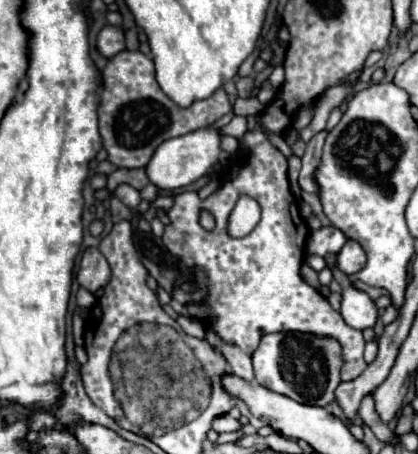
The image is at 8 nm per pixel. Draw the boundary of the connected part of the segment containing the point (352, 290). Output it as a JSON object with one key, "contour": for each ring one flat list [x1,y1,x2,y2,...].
{"contour":[[332,267,332,273,334,279,342,285,342,309,340,309,342,319,350,327,360,331,366,327,374,327,378,319,378,307,372,301,372,297,364,291,358,291,348,279,348,275,344,275,338,267]]}

